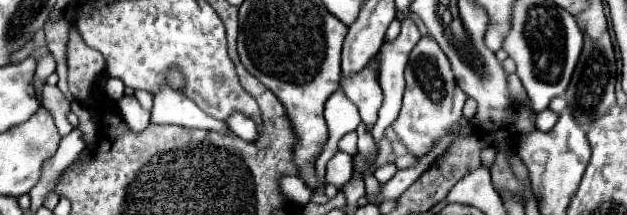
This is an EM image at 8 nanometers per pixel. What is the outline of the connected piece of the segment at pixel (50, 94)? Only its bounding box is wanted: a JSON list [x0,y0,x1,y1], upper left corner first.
[42,86,72,136]

